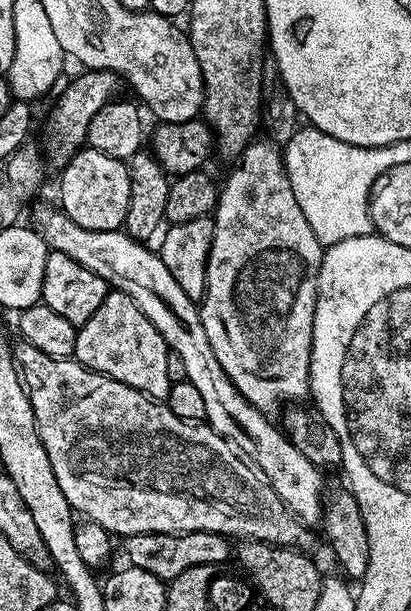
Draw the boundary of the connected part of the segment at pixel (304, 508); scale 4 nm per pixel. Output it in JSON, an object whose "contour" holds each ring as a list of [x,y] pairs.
{"contour":[[[59,206],[40,207],[32,215],[31,226],[44,238],[45,245],[58,253],[66,253],[66,257],[74,257],[78,265],[86,265],[90,273],[98,273],[108,282],[109,288],[126,293],[138,309],[158,329],[169,352],[182,359],[186,380],[198,389],[203,398],[208,426],[232,444],[241,455],[247,457],[258,468],[259,474],[268,486],[278,493],[278,497],[288,506],[289,511],[305,525],[319,524],[322,519],[322,496],[326,490],[326,482],[321,468],[314,466],[288,440],[287,434],[279,426],[272,425],[273,420],[262,414],[236,386],[226,377],[222,365],[218,365],[218,357],[214,357],[214,349],[210,349],[210,341],[206,338],[206,329],[202,329],[200,308],[197,300],[192,299],[178,281],[174,281],[174,273],[166,269],[159,254],[152,251],[141,240],[132,239],[127,231],[95,231],[82,229]]]}

